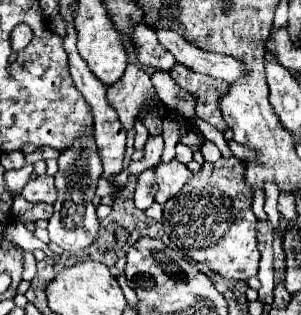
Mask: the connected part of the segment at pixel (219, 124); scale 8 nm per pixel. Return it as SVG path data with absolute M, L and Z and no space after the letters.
M175 63L171 77L183 91L195 97L195 119L191 119L191 123L203 119L219 131L229 129L227 123L223 123L223 113L219 111L219 95L227 93L227 83L223 83L221 79L211 79L209 75L199 75L189 67L183 67L181 63Z

